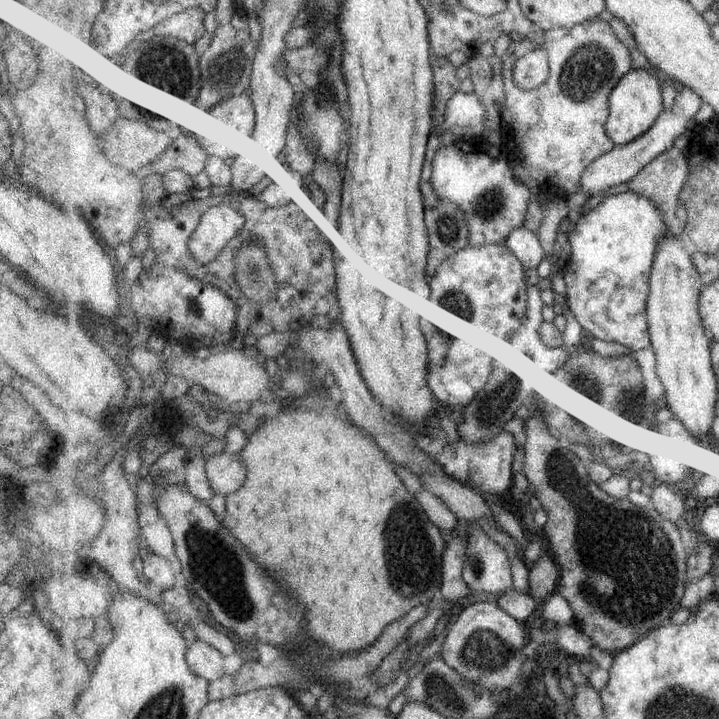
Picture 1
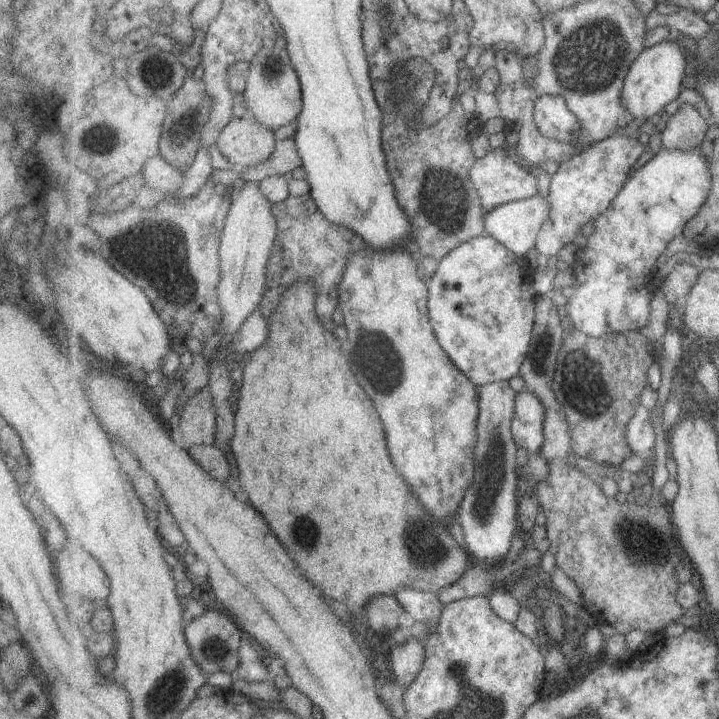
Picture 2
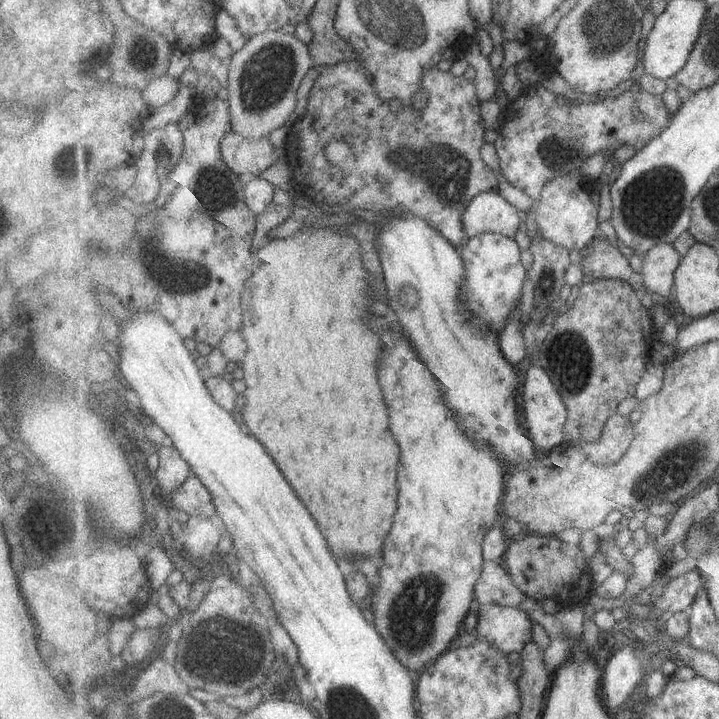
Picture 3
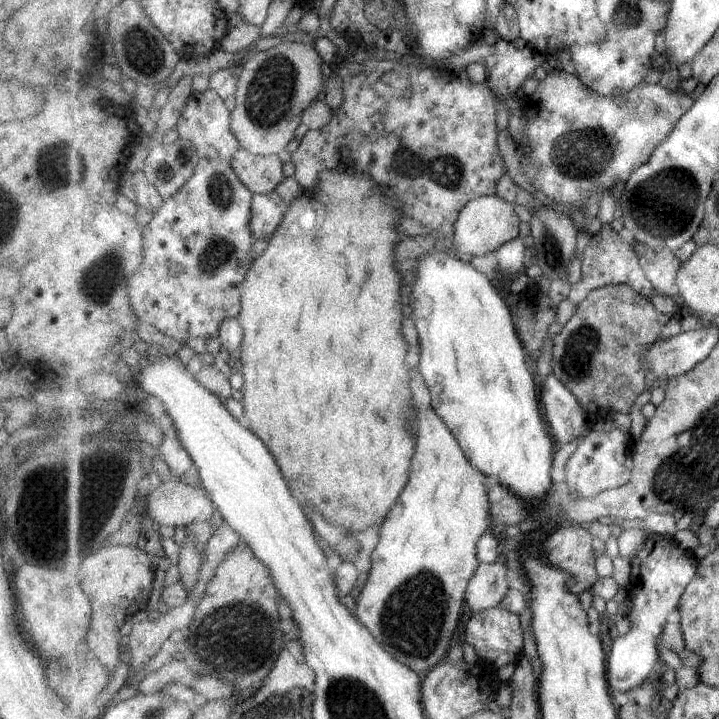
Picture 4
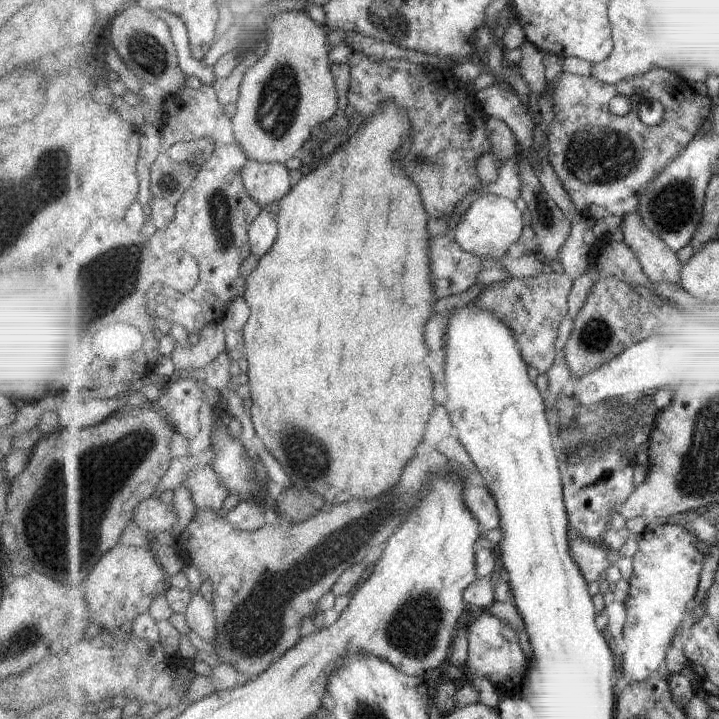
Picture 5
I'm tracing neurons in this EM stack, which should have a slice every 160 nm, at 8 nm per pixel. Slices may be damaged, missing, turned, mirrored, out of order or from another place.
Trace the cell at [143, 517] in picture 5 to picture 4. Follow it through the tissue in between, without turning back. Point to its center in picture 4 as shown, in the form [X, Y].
[178, 504]

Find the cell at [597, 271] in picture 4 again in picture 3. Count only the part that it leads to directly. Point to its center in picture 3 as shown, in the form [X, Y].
[601, 260]

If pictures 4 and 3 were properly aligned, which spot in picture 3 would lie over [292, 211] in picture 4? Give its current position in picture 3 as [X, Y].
[286, 206]

